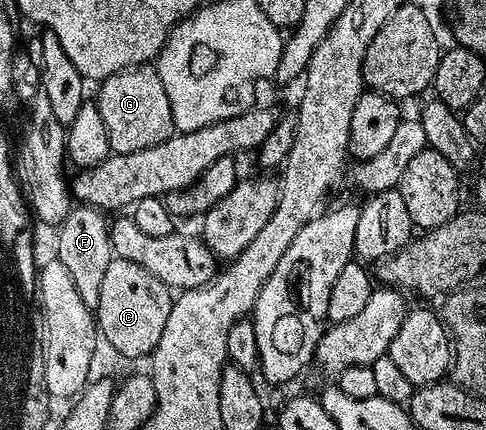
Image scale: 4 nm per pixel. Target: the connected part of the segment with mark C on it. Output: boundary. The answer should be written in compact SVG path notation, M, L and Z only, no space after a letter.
M112 258L109 269L105 269L105 278L101 280L99 304L93 308L102 342L127 359L150 356L161 341L161 333L165 333L172 302L172 288L153 277L149 269L133 265L133 261Z

